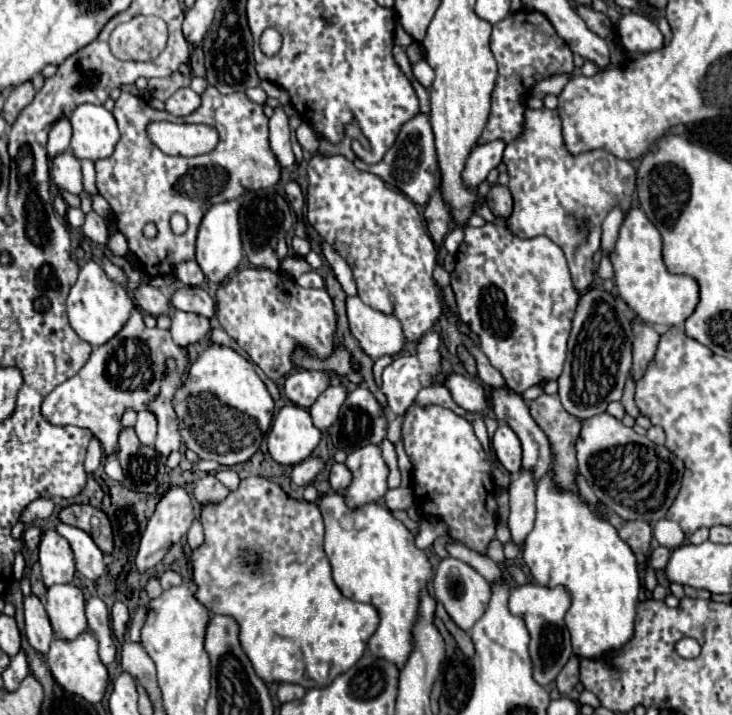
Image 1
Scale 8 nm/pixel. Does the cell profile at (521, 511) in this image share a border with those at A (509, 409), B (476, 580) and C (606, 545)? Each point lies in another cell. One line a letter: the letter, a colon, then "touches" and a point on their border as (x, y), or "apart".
A: touches (532, 470)
B: apart
C: touches (535, 514)

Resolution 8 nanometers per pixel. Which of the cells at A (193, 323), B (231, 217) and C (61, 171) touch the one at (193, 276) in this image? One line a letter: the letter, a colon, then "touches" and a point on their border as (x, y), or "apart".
A: apart
B: touches (200, 267)
C: apart

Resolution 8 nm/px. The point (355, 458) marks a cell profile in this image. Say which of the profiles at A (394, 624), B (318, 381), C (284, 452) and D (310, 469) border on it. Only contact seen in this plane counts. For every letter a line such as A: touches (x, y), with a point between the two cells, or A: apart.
A: touches (364, 503)
B: apart
C: apart
D: apart

